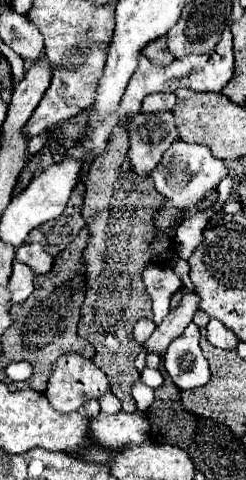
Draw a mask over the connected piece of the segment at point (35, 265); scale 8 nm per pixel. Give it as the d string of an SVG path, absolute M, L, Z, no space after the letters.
M26 243L16 249L16 259L28 267L32 267L34 273L46 275L48 269L52 269L54 259L42 249L40 243Z

